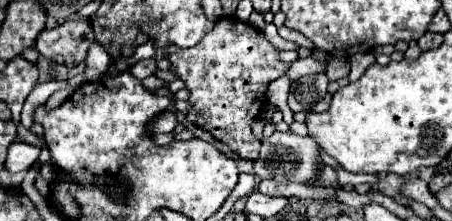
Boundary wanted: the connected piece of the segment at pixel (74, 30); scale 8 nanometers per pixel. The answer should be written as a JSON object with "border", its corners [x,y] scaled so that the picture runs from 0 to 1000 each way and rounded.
{"border":[[[155,90],[128,127],[93,136],[80,172],[80,226],[97,262],[137,253],[146,308],[173,299],[190,271],[195,208],[208,190],[208,136],[195,90]]]}

